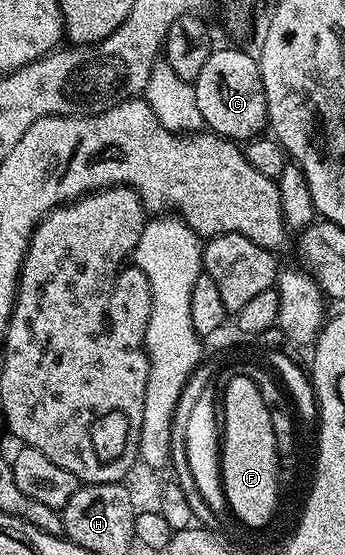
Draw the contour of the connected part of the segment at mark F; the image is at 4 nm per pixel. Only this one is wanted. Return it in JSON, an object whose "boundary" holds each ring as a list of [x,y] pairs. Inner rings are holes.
{"boundary":[[[230,375],[225,383],[225,405],[223,401],[223,442],[220,444],[222,485],[242,517],[260,521],[278,514],[279,480],[273,476],[277,438],[271,425],[271,413],[267,405],[263,405],[263,397],[259,389],[255,389],[255,381],[246,375]]]}

